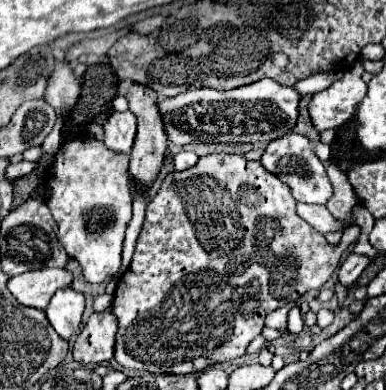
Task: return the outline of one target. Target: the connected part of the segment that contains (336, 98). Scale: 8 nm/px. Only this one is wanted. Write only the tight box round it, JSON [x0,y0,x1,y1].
[309,61,367,131]

